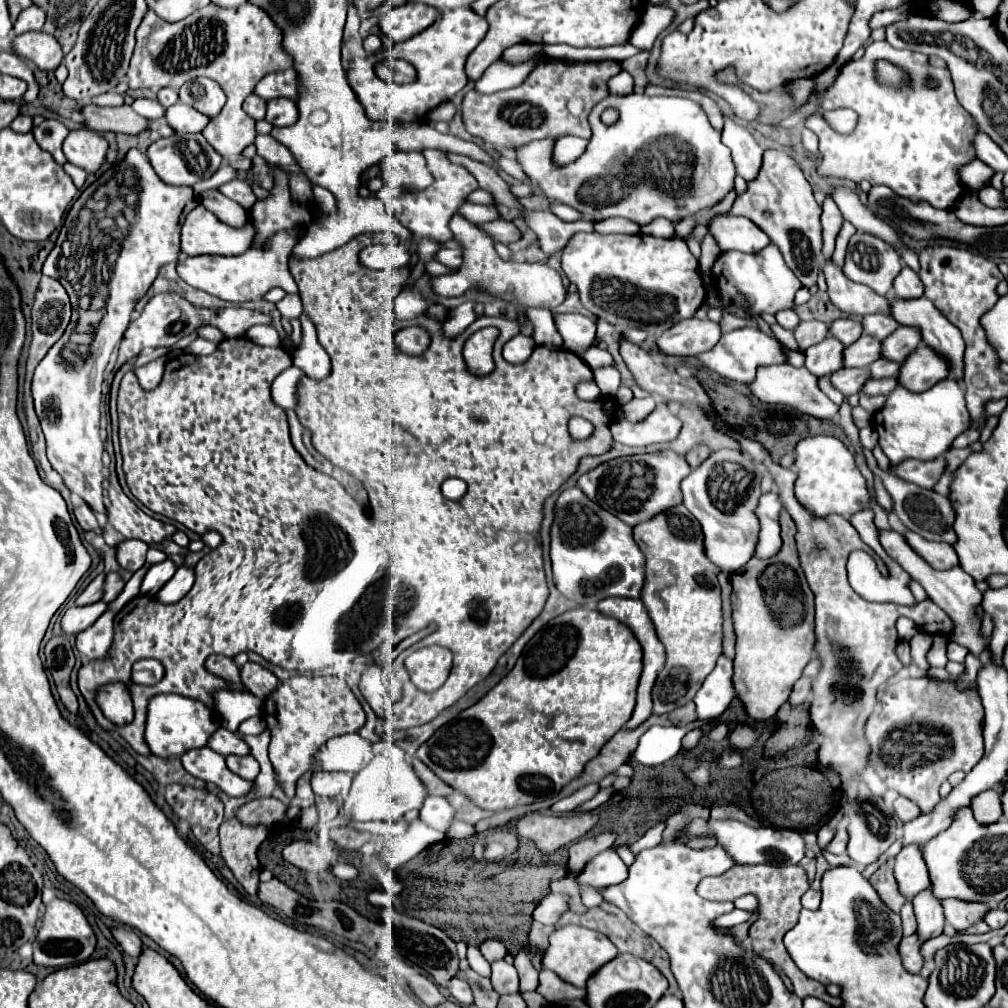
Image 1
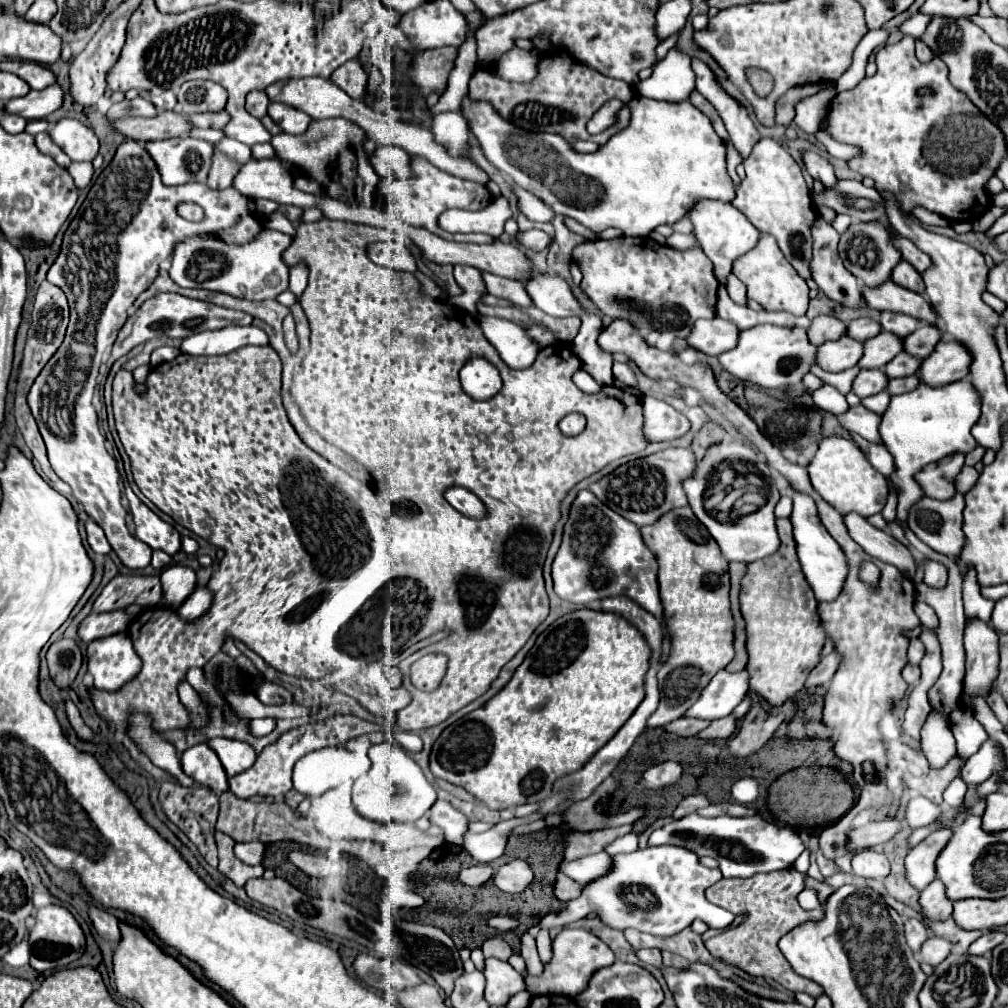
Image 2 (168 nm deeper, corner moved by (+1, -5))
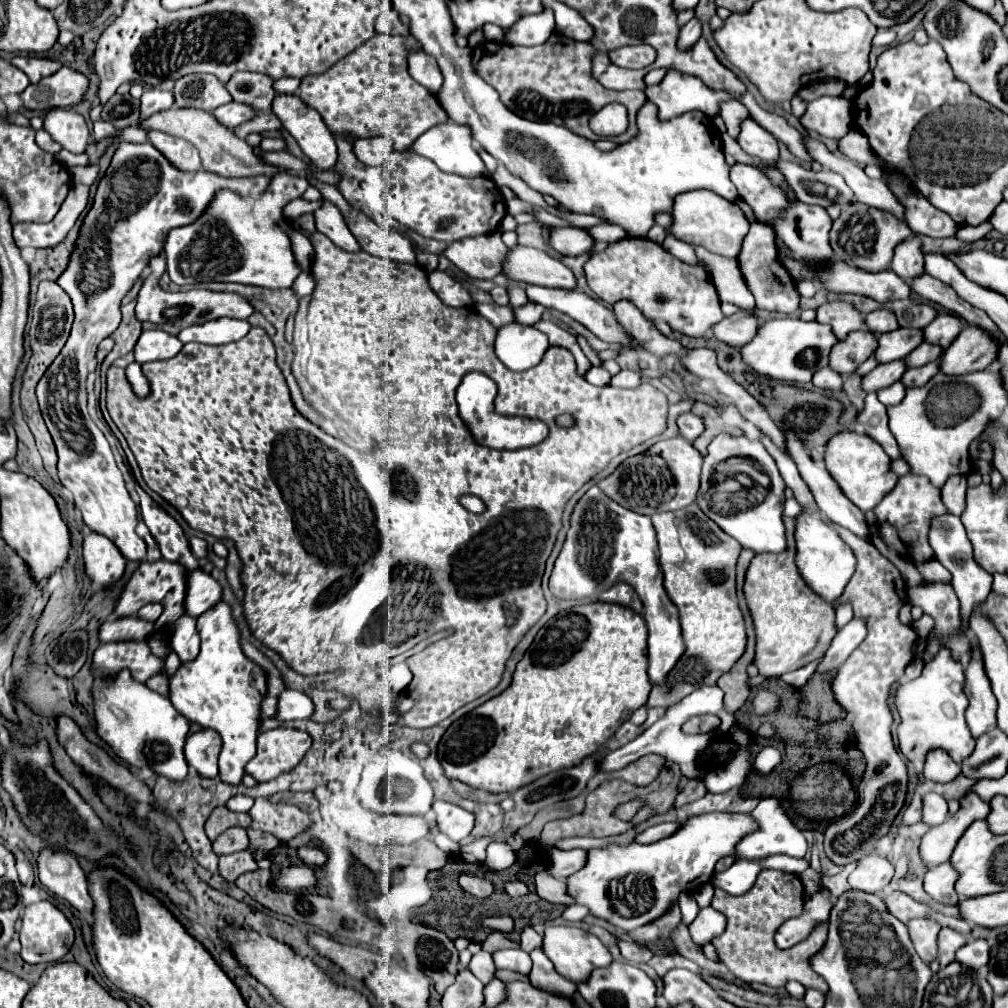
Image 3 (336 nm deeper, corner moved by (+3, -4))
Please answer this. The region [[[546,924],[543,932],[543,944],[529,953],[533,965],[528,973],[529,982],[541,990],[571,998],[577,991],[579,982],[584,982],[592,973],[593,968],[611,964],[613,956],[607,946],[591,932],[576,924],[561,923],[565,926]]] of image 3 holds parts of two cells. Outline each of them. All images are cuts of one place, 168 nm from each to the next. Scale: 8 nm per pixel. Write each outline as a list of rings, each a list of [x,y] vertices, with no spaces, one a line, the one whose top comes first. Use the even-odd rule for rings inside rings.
[[[554,923],[546,924],[543,932],[543,944],[541,946],[545,956],[550,959],[554,969],[563,978],[575,982],[584,982],[592,973],[593,968],[605,967],[611,964],[613,956],[608,951],[607,946],[591,932],[586,931],[576,924],[561,923],[565,926],[550,926]]]
[[[541,947],[535,948],[532,953],[529,953],[529,956],[533,965],[527,976],[534,987],[568,998],[573,996],[574,992],[577,991],[577,984],[563,978],[555,971],[554,965],[545,956]]]

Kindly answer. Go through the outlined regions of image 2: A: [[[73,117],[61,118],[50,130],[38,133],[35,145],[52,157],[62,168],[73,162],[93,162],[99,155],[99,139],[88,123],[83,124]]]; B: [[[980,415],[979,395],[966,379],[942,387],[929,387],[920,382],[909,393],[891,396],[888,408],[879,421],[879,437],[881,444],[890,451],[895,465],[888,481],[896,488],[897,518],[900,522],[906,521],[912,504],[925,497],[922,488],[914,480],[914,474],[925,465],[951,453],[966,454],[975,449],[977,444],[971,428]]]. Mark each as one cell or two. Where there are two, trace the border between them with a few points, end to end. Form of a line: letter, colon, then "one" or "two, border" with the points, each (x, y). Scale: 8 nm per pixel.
A: two, border (49, 130), (48, 132), (53, 142), (72, 162)
B: one

